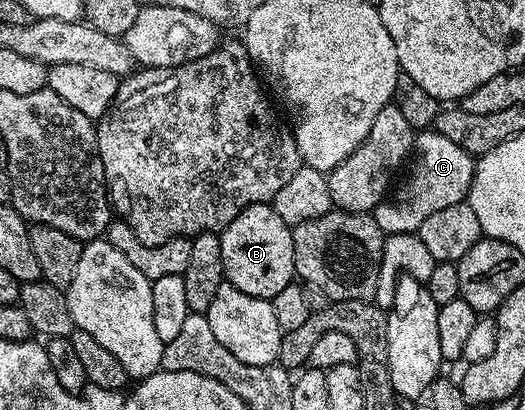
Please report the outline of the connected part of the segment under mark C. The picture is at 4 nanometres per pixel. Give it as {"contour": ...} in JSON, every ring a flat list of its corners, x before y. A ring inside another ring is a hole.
{"contour":[[435,129,422,130,415,139,415,158,412,163,405,184,398,191,396,188,371,212,379,229,386,236,415,233,423,225,423,221,431,217,431,213,439,213,439,209,447,209,447,205,468,200,475,156,467,153,467,149,460,145,455,145,455,141,443,137]]}

